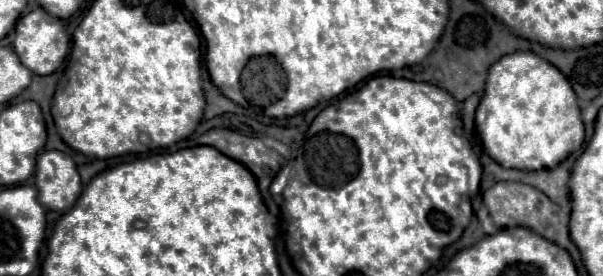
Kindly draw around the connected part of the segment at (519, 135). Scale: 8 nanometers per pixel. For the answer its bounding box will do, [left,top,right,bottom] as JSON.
[476,52,585,172]

